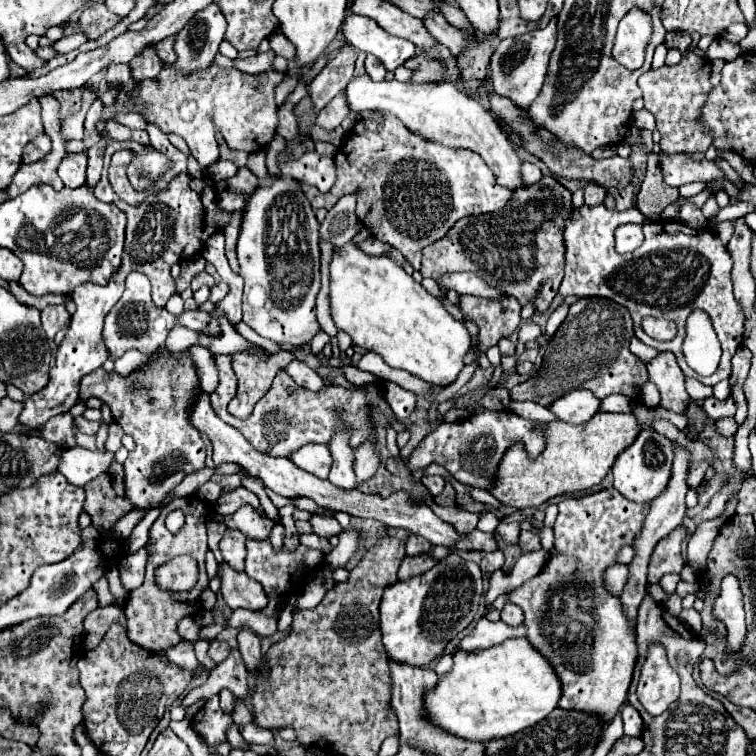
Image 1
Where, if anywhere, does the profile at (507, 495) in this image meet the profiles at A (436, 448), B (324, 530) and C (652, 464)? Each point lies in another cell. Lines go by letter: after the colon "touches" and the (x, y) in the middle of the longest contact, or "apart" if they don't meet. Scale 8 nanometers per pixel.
A: touches (525, 451)
B: apart
C: touches (625, 449)

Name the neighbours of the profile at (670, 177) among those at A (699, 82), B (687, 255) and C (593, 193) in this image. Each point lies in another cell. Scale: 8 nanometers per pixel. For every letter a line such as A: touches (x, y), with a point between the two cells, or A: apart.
A: touches (670, 154)
B: apart
C: apart

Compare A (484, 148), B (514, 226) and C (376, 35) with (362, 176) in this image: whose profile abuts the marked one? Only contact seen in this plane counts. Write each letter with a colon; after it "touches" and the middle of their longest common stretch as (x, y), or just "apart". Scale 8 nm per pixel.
A: touches (448, 147)
B: touches (455, 224)
C: apart

